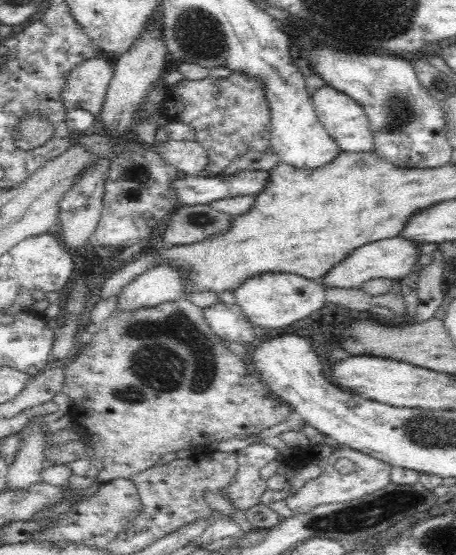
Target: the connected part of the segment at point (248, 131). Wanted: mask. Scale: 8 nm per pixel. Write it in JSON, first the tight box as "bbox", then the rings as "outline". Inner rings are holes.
{"bbox":[160,69,271,176],"outline":[[[236,69],[227,77],[208,76],[204,79],[196,79],[196,81],[183,78],[169,85],[168,89],[170,94],[166,97],[160,114],[164,115],[168,121],[182,122],[195,129],[195,140],[206,150],[208,156],[209,163],[205,170],[209,176],[222,175],[226,166],[250,150],[256,152],[270,150],[271,113],[265,96],[265,85],[247,71]]]}

